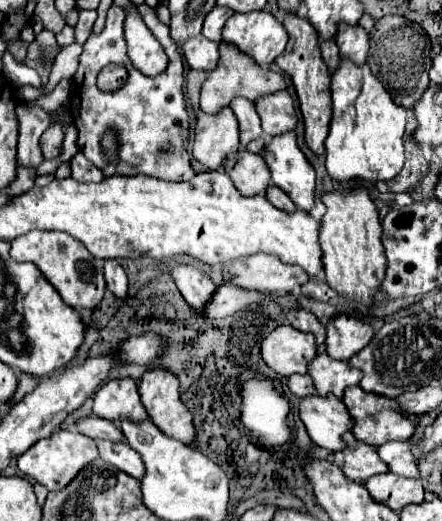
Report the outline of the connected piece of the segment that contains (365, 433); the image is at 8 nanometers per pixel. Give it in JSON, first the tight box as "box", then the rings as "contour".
{"box":[342,385,418,445],"contour":[[[358,385],[354,387],[348,387],[344,391],[344,397],[342,401],[346,403],[348,407],[348,413],[352,417],[352,433],[358,441],[366,443],[366,445],[382,445],[386,441],[392,441],[392,439],[410,439],[414,429],[416,429],[416,423],[418,423],[418,417],[416,415],[408,415],[408,413],[402,413],[402,409],[398,407],[396,399],[388,399],[388,397],[382,397],[382,395],[374,395],[374,393],[366,393],[362,391]]]}

